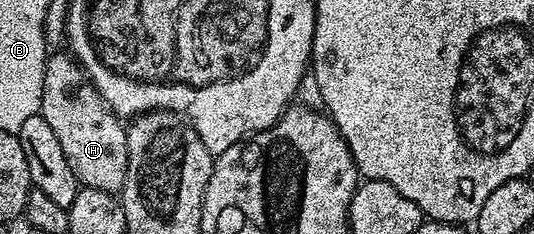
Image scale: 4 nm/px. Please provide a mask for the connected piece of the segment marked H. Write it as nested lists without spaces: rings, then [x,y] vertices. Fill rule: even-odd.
[[[63,50],[55,56],[53,53],[46,61],[40,114],[56,133],[64,158],[68,158],[68,166],[72,166],[72,174],[76,174],[81,187],[121,193],[124,178],[128,178],[127,125],[100,98],[69,51]]]

